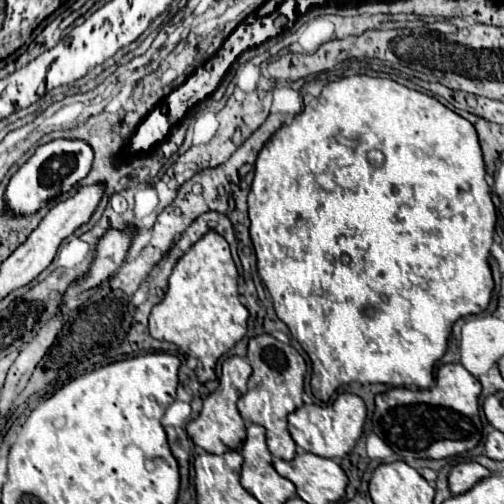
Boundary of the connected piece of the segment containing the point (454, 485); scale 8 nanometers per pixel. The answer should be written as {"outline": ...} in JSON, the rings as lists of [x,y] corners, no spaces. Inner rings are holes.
{"outline":[[[461,462],[449,474],[449,488],[453,494],[463,494],[469,488],[473,488],[479,480],[487,478],[489,474],[491,472],[477,462]]]}

